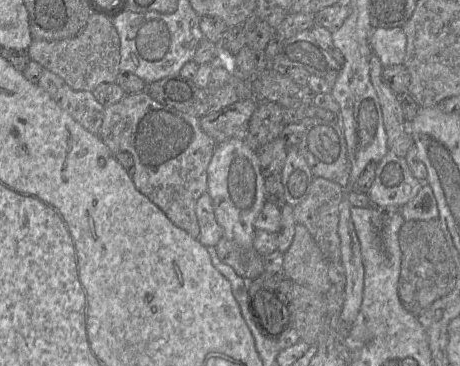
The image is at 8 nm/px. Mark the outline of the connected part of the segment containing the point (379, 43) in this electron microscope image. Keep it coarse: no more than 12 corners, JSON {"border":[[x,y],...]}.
{"border":[[402,27],[373,29],[369,43],[383,68],[403,64]]}

